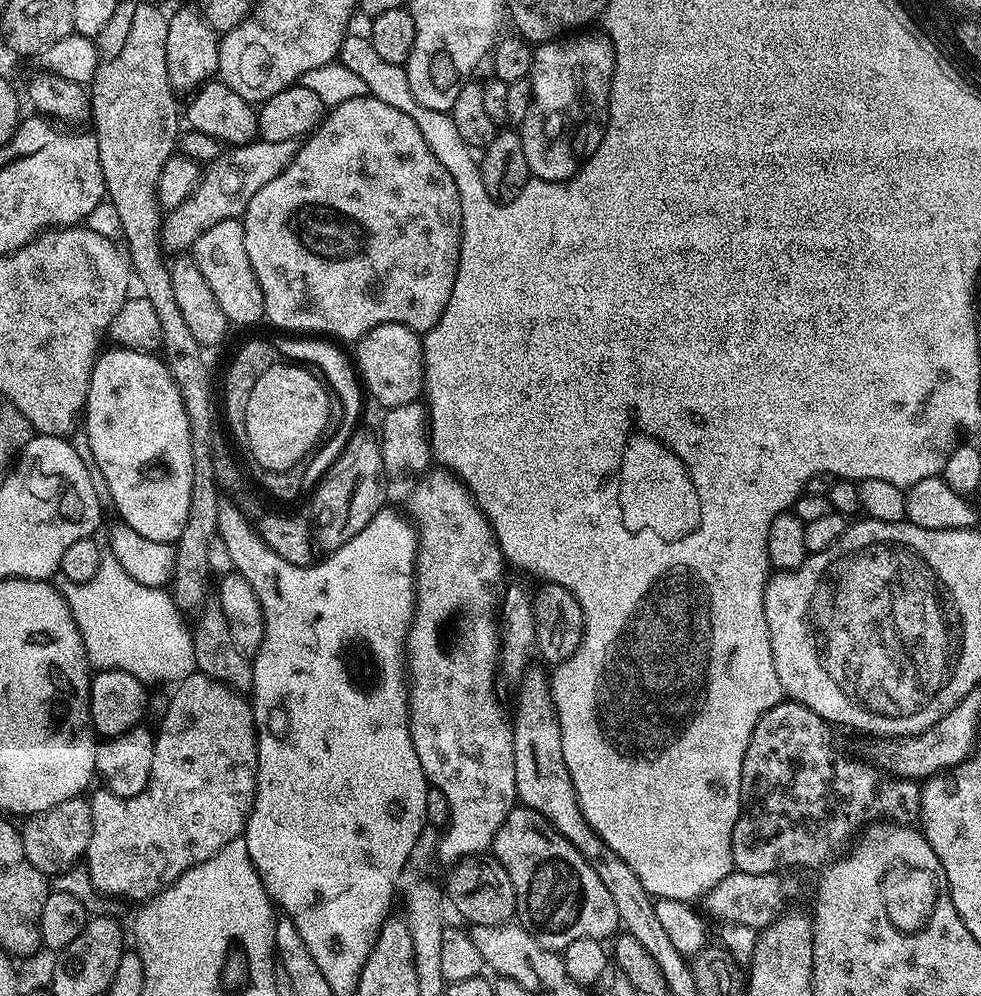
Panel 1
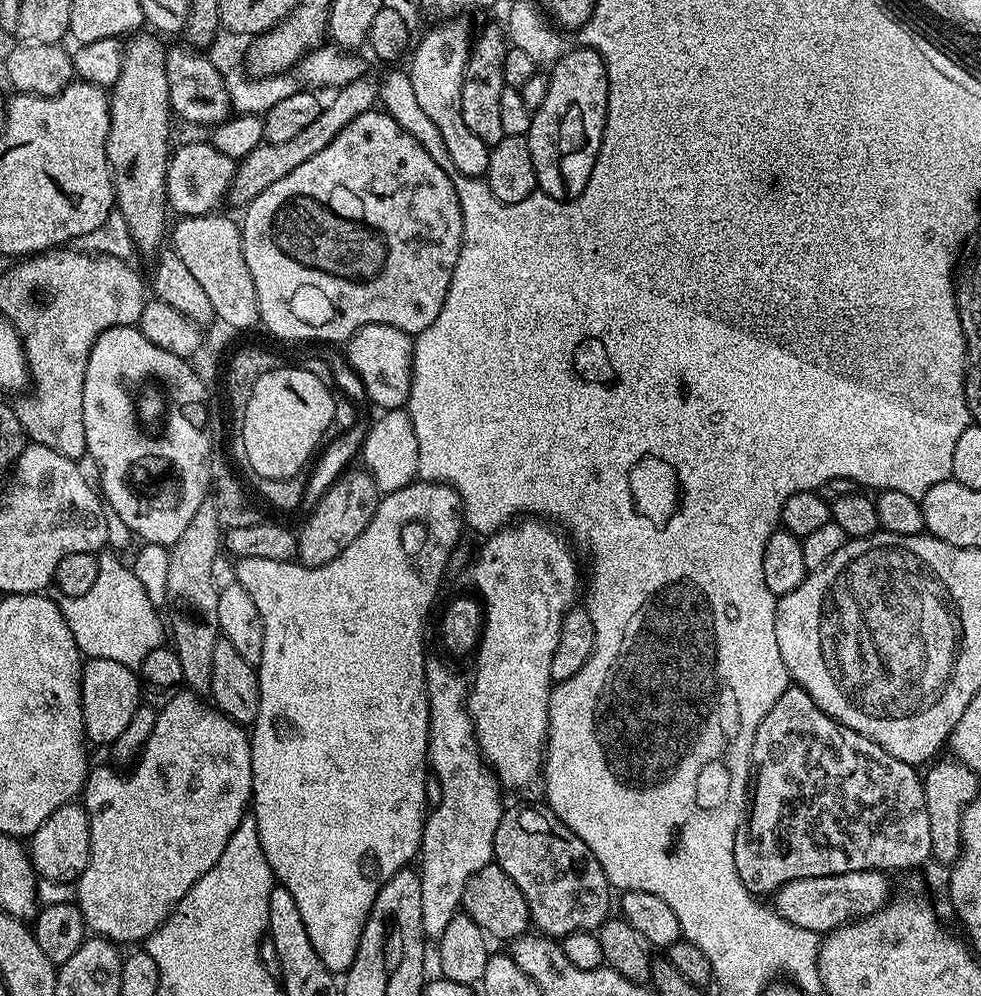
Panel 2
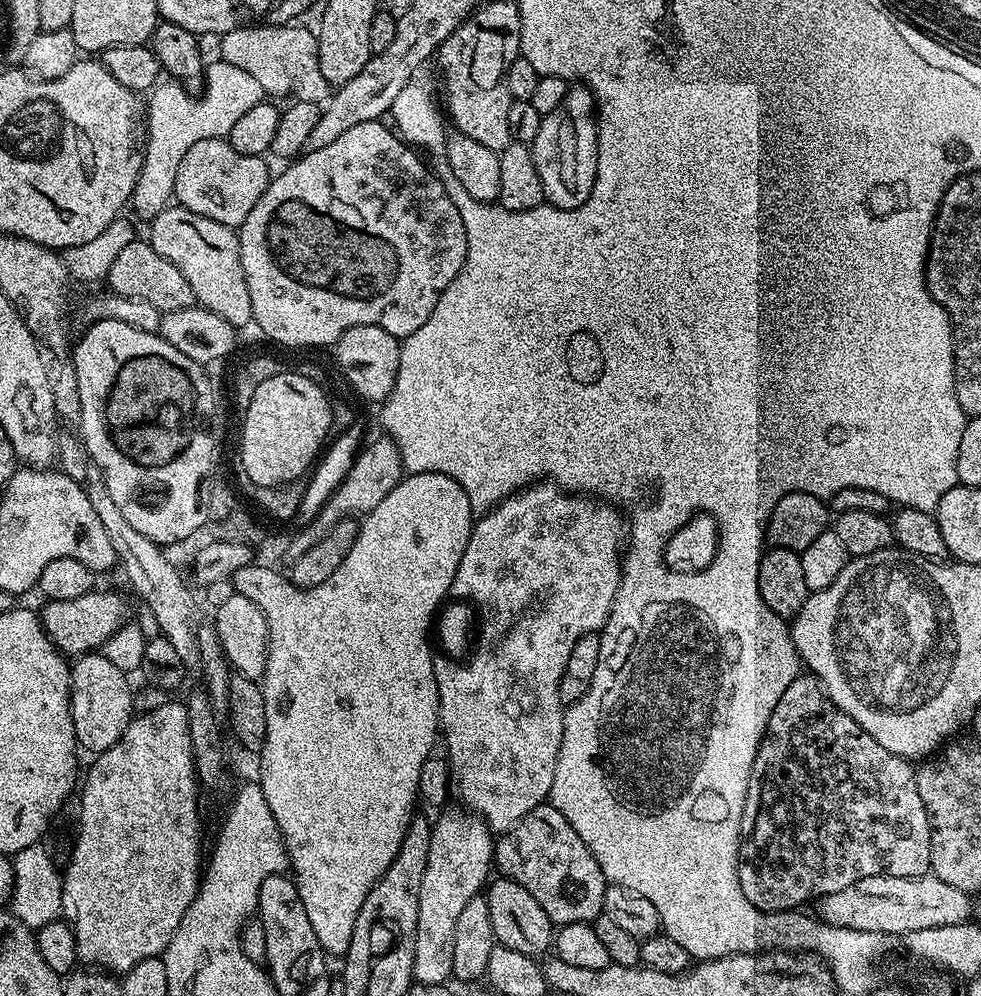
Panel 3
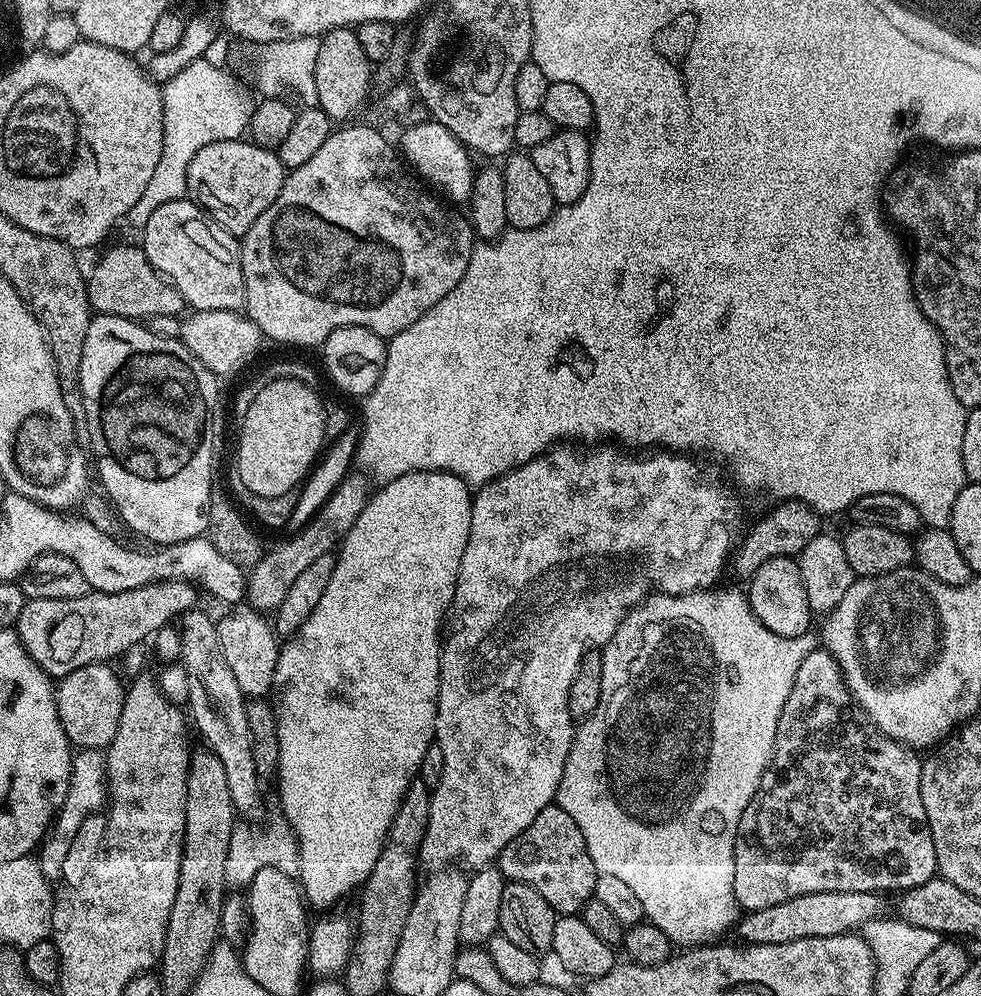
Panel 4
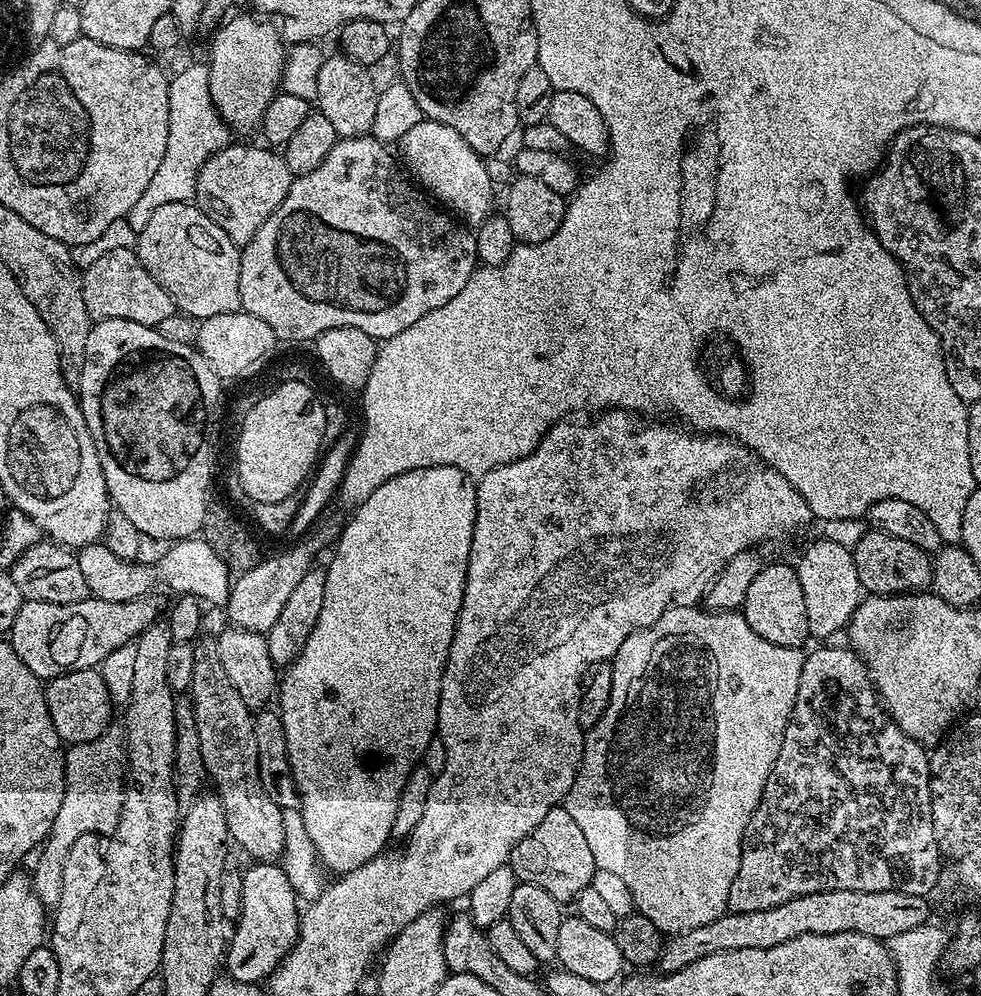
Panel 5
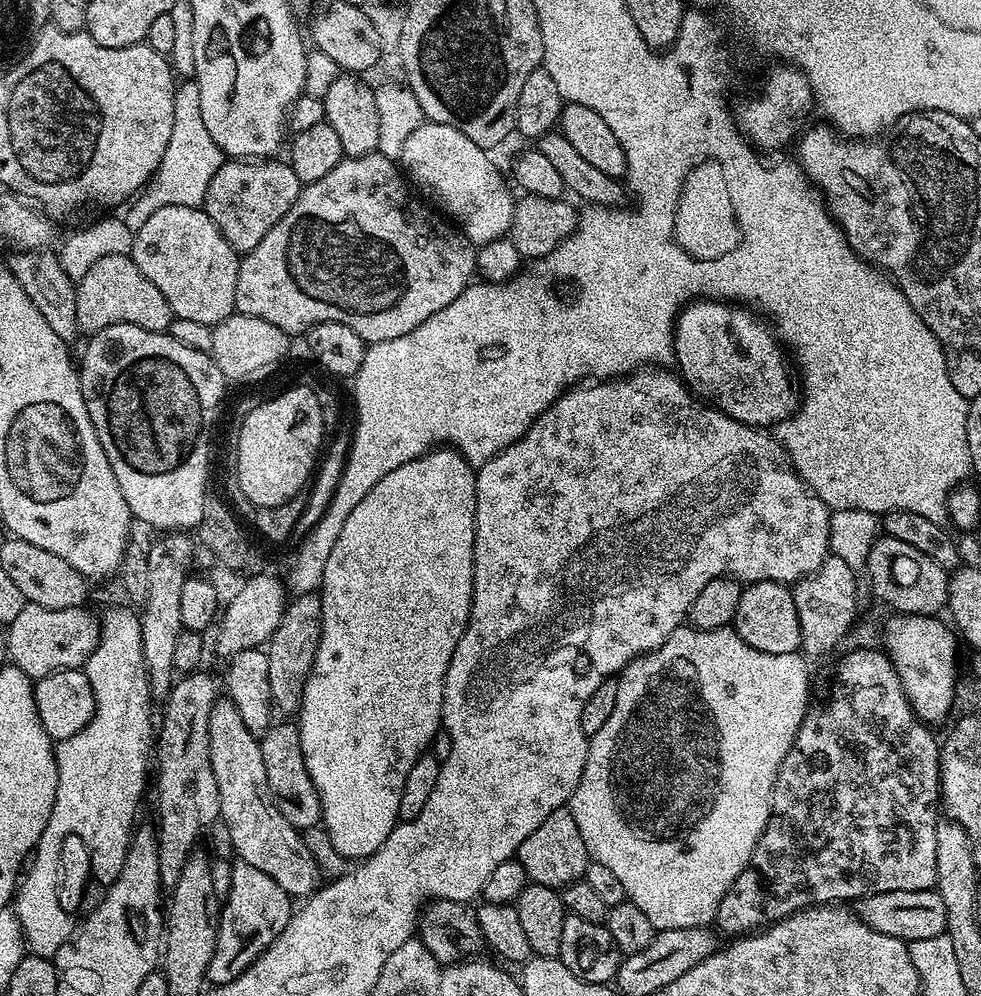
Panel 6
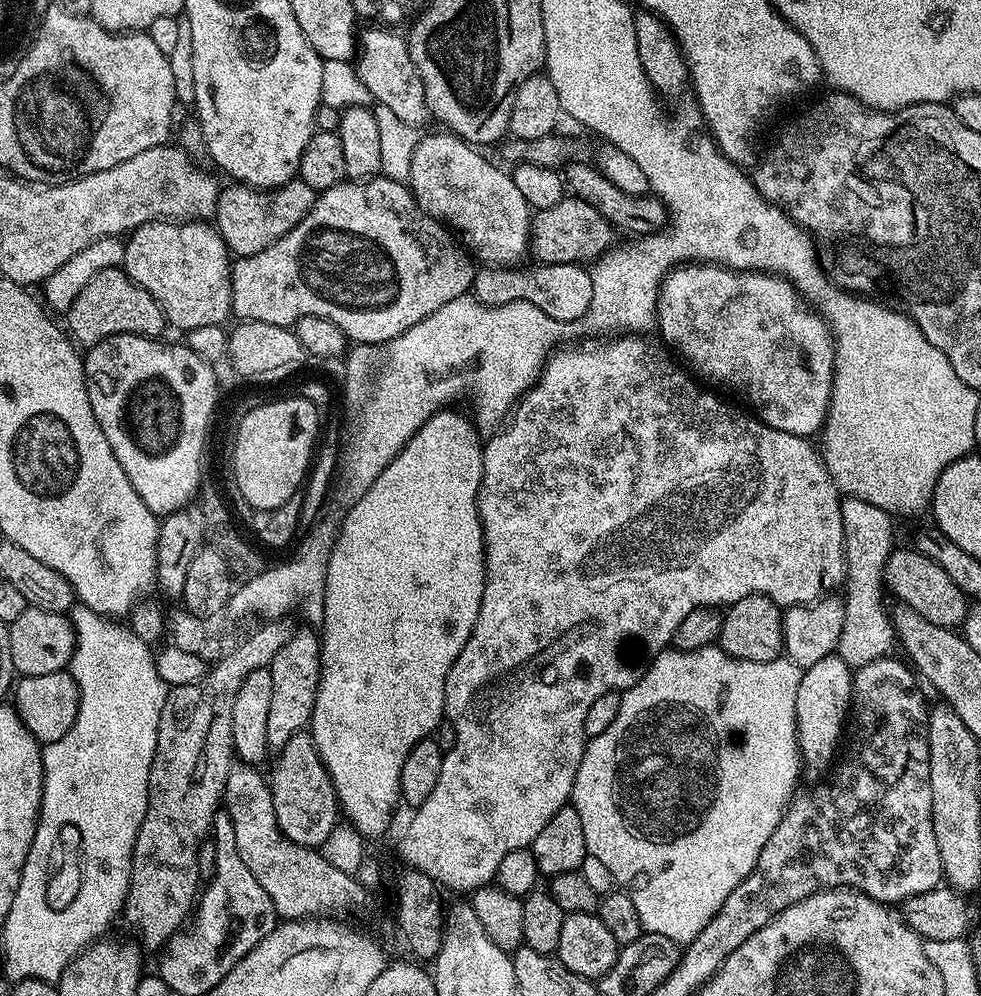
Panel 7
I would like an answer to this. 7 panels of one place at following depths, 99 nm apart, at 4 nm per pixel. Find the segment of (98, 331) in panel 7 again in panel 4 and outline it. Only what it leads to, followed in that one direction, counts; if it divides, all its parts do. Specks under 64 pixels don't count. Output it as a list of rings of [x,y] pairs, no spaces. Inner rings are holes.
[[[116,244],[87,273],[88,302],[93,313],[102,316],[124,316],[139,321],[150,316],[180,316],[186,305],[182,294],[171,280],[160,275],[148,261],[143,247]]]

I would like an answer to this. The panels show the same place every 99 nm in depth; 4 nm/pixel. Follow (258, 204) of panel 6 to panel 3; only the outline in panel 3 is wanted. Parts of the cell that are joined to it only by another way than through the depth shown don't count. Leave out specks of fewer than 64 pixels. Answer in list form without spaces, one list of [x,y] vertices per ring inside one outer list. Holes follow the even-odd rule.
[[[227,139],[197,142],[181,155],[173,188],[175,203],[230,229],[239,229],[268,188],[270,171],[266,161],[264,156],[238,154]]]

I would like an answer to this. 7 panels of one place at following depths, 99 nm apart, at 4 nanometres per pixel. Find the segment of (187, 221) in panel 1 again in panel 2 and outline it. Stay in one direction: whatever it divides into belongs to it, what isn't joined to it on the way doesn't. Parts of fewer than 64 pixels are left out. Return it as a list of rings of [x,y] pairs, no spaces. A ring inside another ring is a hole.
[[[368,79],[351,80],[345,88],[339,89],[333,95],[336,97],[321,107],[318,118],[314,118],[314,122],[310,122],[310,126],[305,126],[294,138],[277,144],[263,143],[250,150],[250,154],[246,154],[246,158],[239,160],[236,165],[232,185],[228,187],[227,203],[229,205],[232,203],[237,210],[247,208],[251,200],[258,198],[258,194],[266,190],[266,186],[274,186],[278,178],[286,178],[286,174],[290,174],[290,170],[295,170],[297,166],[302,166],[306,158],[314,158],[318,150],[330,146],[330,142],[334,142],[340,131],[350,122],[354,122],[358,114],[373,111],[378,104],[378,84],[375,79],[373,81]]]

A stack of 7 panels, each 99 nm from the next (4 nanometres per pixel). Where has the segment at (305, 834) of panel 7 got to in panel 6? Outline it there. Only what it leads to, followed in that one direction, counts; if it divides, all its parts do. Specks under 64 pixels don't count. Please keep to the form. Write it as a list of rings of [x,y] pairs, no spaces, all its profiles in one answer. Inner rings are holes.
[[[292,722],[280,723],[284,724],[273,723],[259,737],[268,789],[272,799],[280,805],[282,818],[286,818],[286,822],[290,822],[298,830],[315,829],[321,823],[320,799],[302,758],[300,729]]]

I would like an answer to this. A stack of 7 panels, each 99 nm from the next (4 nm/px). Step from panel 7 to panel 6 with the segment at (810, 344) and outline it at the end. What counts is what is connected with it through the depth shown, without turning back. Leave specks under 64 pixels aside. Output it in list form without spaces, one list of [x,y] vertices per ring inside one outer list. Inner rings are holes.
[[[701,298],[689,303],[675,319],[674,364],[685,385],[697,397],[711,402],[721,412],[734,417],[738,422],[764,430],[791,417],[798,404],[798,392],[797,389],[796,392],[792,389],[792,380],[788,377],[788,364],[784,361],[785,353],[773,329],[763,319],[752,320],[748,312],[751,311],[747,307],[737,306],[732,302]]]

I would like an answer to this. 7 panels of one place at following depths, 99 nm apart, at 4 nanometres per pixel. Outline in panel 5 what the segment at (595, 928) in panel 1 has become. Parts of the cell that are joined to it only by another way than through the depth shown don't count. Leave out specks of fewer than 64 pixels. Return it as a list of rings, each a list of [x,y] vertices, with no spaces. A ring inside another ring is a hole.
[[[562,806],[552,808],[550,814],[546,814],[514,850],[510,850],[507,865],[514,870],[519,883],[542,886],[550,898],[561,902],[575,901],[576,895],[590,887],[592,875],[597,870],[594,854],[590,854],[590,845],[582,829]]]

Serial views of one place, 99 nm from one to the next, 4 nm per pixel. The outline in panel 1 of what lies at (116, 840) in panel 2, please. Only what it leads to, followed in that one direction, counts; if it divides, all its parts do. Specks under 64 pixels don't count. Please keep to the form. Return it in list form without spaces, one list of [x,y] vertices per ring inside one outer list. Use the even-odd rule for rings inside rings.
[[[198,671],[179,681],[175,688],[176,693],[169,698],[168,709],[165,710],[164,717],[160,720],[160,732],[158,728],[155,733],[154,766],[150,766],[150,782],[146,786],[146,790],[124,795],[110,792],[107,788],[100,786],[97,787],[96,793],[94,793],[95,791],[91,793],[93,834],[86,853],[86,871],[97,893],[103,894],[105,892],[108,896],[121,896],[124,900],[147,901],[172,885],[187,868],[206,862],[206,858],[218,854],[218,850],[222,850],[222,846],[226,846],[226,842],[241,839],[245,828],[248,827],[248,816],[251,814],[256,801],[256,771],[258,770],[256,719],[252,713],[251,703],[241,693],[233,691],[232,688],[227,688],[222,682],[211,680],[209,676],[205,676],[204,673]]]

